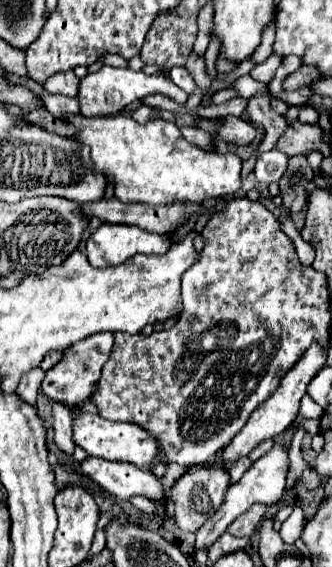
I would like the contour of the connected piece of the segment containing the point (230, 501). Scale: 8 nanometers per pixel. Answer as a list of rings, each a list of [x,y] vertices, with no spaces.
[[[275,443],[275,447],[263,455],[259,461],[255,461],[251,465],[249,471],[245,471],[245,475],[241,477],[239,483],[229,487],[229,493],[225,495],[225,505],[221,509],[221,513],[215,513],[203,527],[201,531],[197,531],[197,541],[195,541],[195,549],[207,549],[211,547],[225,531],[227,527],[241,515],[245,513],[251,505],[255,503],[263,503],[263,505],[271,505],[275,501],[279,501],[283,489],[285,489],[285,479],[287,479],[287,471],[289,471],[289,461],[287,461],[287,451]]]

